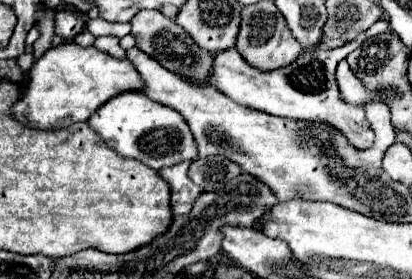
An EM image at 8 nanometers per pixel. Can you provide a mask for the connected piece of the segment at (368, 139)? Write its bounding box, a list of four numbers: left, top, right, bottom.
[212,20,390,148]

